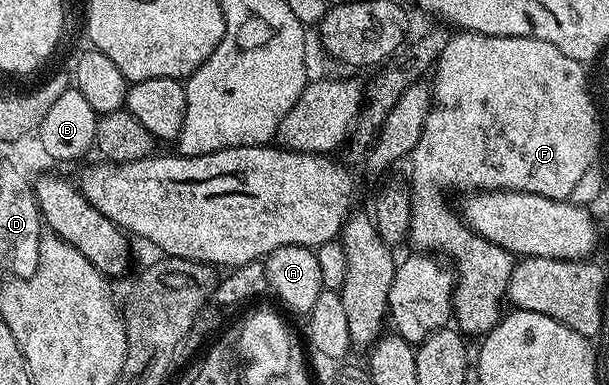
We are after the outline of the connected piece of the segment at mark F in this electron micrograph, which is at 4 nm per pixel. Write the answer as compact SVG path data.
M474 31L454 34L436 61L437 80L431 83L432 107L422 136L411 154L413 216L408 242L414 243L418 252L440 253L446 260L454 259L451 263L455 272L453 319L456 330L466 336L484 337L501 320L501 302L506 302L509 293L515 256L465 226L460 214L445 204L445 191L452 187L474 191L522 191L548 199L568 200L575 184L582 179L583 173L587 173L591 154L589 134L593 112L585 100L583 89L587 85L581 71L583 65L577 59L567 57L563 49L555 49L555 45L547 41L480 35Z

